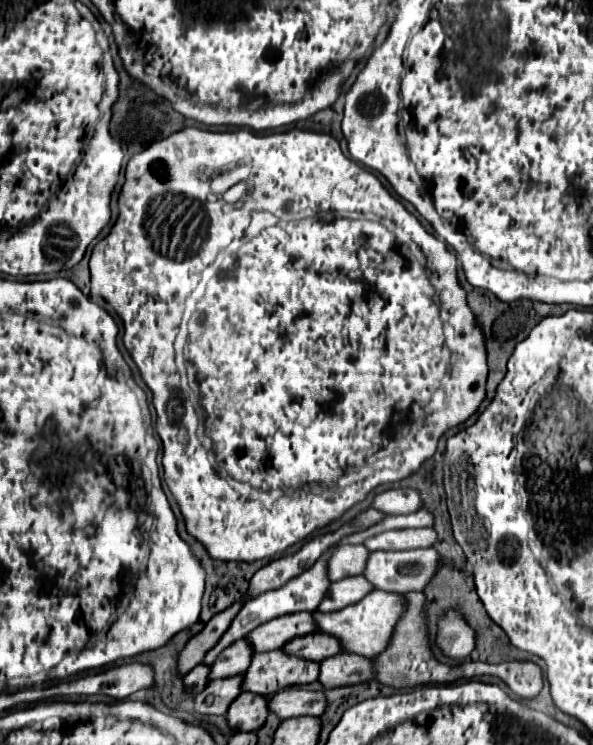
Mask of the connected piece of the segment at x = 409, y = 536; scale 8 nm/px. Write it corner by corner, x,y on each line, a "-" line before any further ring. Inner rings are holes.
416,528
416,530
390,530
368,538
364,546
374,550
414,550
414,548
430,548
436,542
434,528

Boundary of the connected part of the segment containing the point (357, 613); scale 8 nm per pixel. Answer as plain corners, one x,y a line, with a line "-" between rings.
376,590
376,592
370,592
358,604
346,606
338,612
330,612
330,614
314,612
314,620
318,622
320,632
332,634
340,640
344,652
354,652
354,654
372,658
372,656
378,656
378,652
384,652
384,648
388,648
388,640
392,638
392,628
396,628
396,620
400,620
400,616
404,614
404,608
406,608
404,594
394,594
394,592
388,594
384,590

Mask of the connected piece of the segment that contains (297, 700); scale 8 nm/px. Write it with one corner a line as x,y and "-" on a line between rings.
286,688
270,698
270,712
278,714
282,720
294,716
320,716
326,708
324,692

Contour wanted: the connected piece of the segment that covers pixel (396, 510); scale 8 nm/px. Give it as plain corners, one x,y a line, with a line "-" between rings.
396,488
376,496
374,508
384,514
410,514
422,508
422,496
414,488

